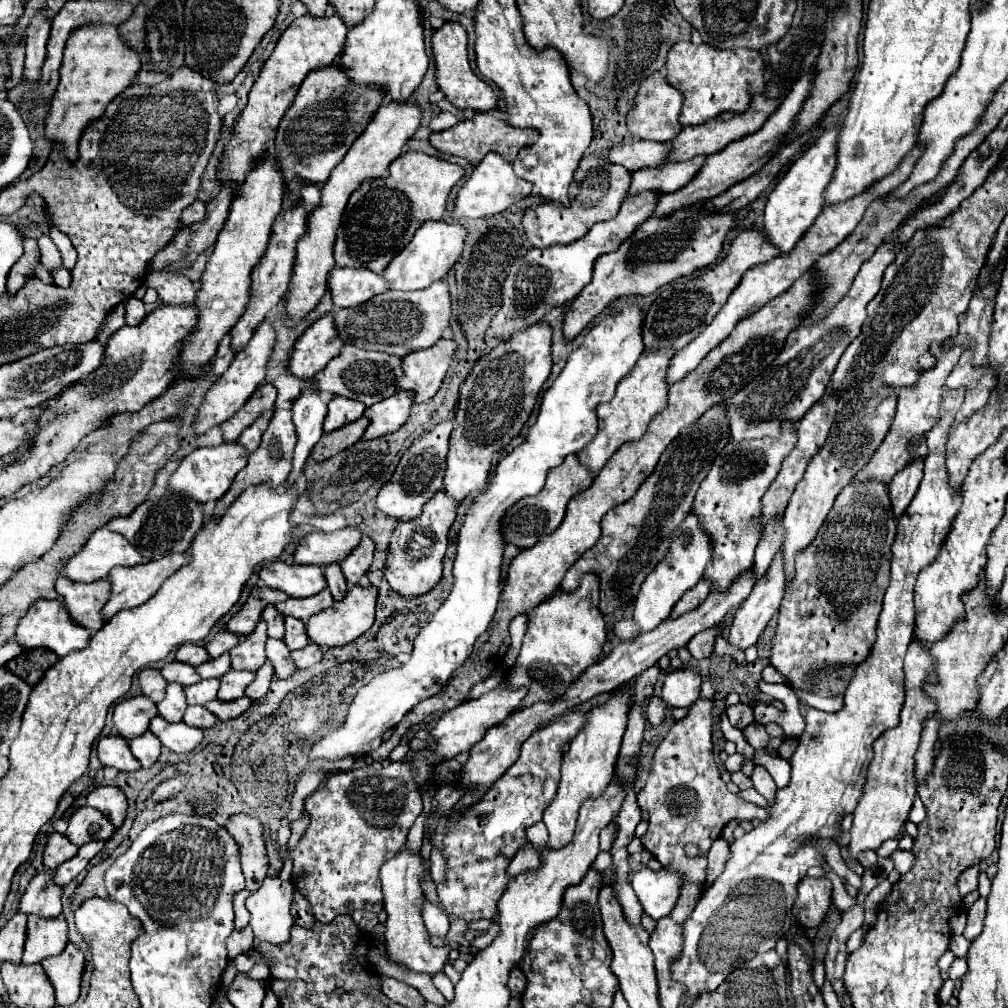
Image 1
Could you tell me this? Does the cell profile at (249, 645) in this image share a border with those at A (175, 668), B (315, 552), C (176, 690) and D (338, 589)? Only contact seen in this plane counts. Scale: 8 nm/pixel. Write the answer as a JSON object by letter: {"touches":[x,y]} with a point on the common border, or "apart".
{"A":"apart","B":"apart","C":"apart","D":"apart"}

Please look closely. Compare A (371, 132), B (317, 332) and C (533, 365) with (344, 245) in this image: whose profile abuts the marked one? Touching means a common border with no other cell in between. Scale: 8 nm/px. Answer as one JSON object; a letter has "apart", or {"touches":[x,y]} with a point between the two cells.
{"A":{"touches":[348,200]},"B":"apart","C":"apart"}

